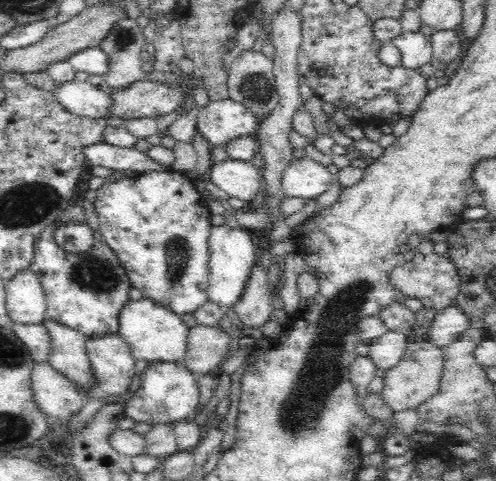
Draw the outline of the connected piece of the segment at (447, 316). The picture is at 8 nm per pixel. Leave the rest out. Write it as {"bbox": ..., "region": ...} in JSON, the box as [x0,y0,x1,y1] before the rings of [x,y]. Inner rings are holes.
{"bbox":[427,304,472,348],"region":[[[454,304],[437,311],[427,334],[430,343],[442,348],[457,341],[468,329],[472,329],[469,318]]]}

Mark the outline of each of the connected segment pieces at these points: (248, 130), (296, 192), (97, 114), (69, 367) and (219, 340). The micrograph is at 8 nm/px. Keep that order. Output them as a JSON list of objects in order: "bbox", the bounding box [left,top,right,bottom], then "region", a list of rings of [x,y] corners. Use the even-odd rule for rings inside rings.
[{"bbox":[196,100,260,148],"region":[[[232,100],[208,101],[197,114],[196,129],[210,143],[211,148],[226,144],[229,140],[242,135],[254,135],[260,118],[252,110]]]},{"bbox":[281,157,332,198],"region":[[[292,157],[281,176],[282,189],[286,197],[318,198],[331,187],[332,176],[327,166],[309,157]]]},{"bbox":[53,76,112,118],"region":[[[83,76],[58,83],[53,90],[57,101],[73,115],[88,118],[107,118],[112,106],[110,93],[88,83]]]},{"bbox":[42,317,95,390],"region":[[[46,317],[42,325],[51,338],[47,362],[50,366],[70,379],[78,390],[90,390],[95,383],[85,345],[87,337],[57,320]]]},{"bbox":[184,325,230,376],"region":[[[206,325],[192,326],[187,337],[184,366],[192,371],[195,376],[218,375],[218,365],[223,361],[224,356],[228,352],[228,344],[230,344],[230,336],[226,332],[222,332],[221,328]]]}]

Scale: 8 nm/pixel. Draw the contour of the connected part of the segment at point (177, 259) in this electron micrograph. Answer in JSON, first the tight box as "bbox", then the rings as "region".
{"bbox":[94,171,211,315],"region":[[[148,171],[142,174],[137,174],[136,177],[120,177],[115,182],[106,181],[98,190],[96,190],[96,200],[94,200],[94,207],[99,217],[100,232],[102,232],[103,240],[117,255],[119,262],[125,269],[129,276],[131,286],[139,288],[144,297],[152,299],[152,301],[170,309],[173,313],[178,315],[191,314],[201,304],[204,304],[209,299],[207,290],[209,283],[209,246],[208,239],[211,234],[211,212],[205,205],[206,200],[201,196],[196,189],[193,180],[188,179],[186,175],[178,171],[162,171],[154,172]]]}

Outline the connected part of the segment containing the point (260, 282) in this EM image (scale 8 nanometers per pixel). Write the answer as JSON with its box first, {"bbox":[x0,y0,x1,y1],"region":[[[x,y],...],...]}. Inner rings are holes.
{"bbox":[232,260,273,329],"region":[[[257,260],[251,269],[247,283],[244,285],[240,298],[232,307],[238,313],[245,329],[267,329],[270,323],[273,306],[268,291],[268,275]]]}

